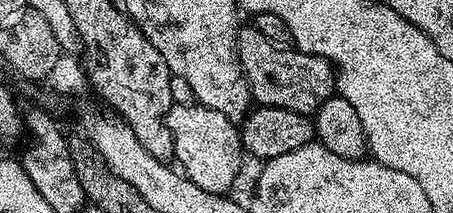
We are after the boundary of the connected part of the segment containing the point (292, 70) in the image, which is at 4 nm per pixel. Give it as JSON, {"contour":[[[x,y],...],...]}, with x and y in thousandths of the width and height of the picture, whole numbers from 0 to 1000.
{"contour":[[[532,131],[521,160],[521,249],[547,376],[558,479],[567,498],[603,493],[631,521],[695,535],[713,474],[744,432],[744,338],[733,291],[702,258],[667,249],[651,221],[596,202],[578,146]]]}

